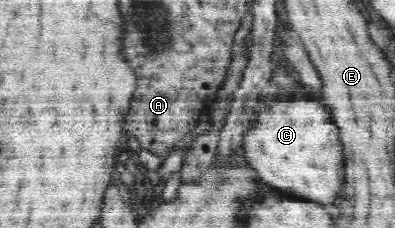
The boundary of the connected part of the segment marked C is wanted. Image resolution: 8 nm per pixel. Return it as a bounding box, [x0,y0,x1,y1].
[246,99,347,203]

